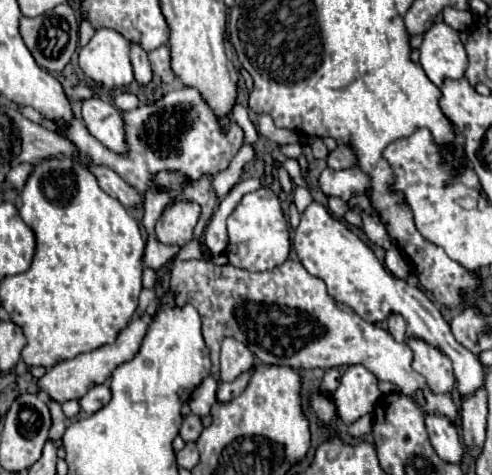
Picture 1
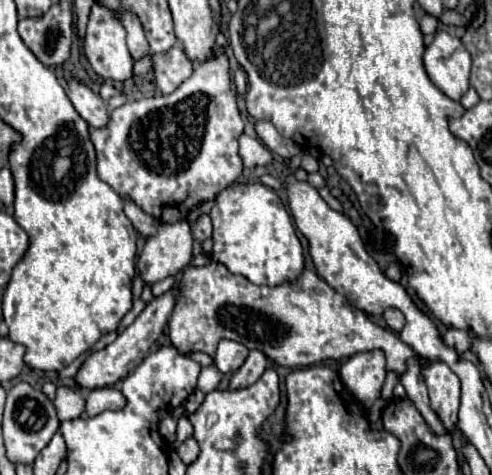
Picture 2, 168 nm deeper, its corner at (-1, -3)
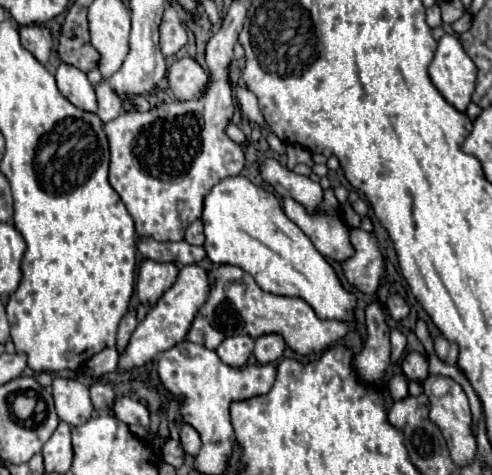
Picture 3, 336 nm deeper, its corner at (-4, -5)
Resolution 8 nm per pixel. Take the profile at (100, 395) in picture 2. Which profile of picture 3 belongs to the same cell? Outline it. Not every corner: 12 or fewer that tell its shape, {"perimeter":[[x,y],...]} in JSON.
{"perimeter":[[118,396],[112,414],[126,424],[148,426],[148,408]]}

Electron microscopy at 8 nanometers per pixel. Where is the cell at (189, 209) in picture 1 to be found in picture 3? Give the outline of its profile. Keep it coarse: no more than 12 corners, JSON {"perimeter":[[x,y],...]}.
{"perimeter":[[144,260],[138,268],[136,294],[144,306],[176,282],[172,262]]}

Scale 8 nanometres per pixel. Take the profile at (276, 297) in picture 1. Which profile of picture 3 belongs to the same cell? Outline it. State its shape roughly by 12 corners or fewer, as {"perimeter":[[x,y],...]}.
{"perimeter":[[238,266],[208,272],[188,342],[282,334],[300,356],[356,330],[302,298],[264,292]]}

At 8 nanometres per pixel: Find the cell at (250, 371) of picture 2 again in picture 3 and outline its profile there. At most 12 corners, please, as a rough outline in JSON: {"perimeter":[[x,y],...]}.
{"perimeter":[[278,334],[256,340],[254,358],[272,364],[284,356],[284,340]]}

